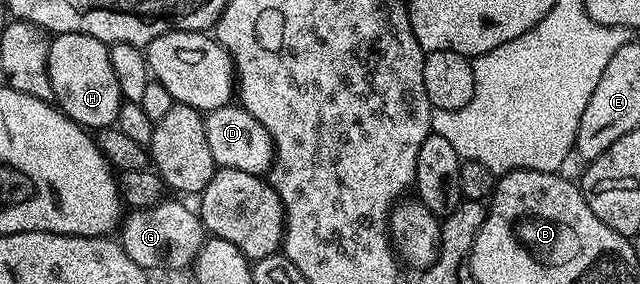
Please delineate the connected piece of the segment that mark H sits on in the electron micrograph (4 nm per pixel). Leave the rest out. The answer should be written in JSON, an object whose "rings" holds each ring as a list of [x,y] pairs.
{"rings":[[[59,33],[48,42],[47,68],[56,104],[66,117],[89,131],[112,126],[123,106],[115,71],[111,71],[109,45],[82,33]]]}

